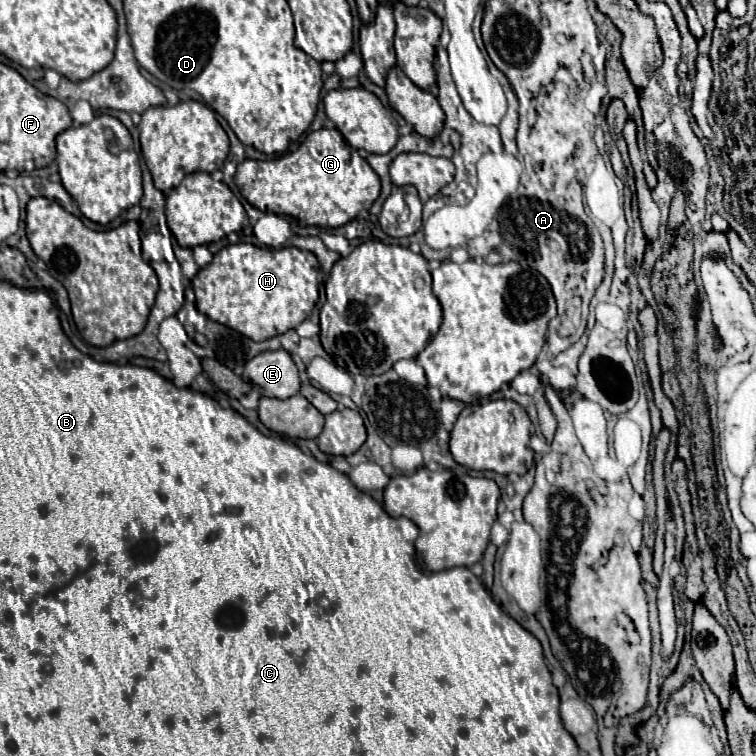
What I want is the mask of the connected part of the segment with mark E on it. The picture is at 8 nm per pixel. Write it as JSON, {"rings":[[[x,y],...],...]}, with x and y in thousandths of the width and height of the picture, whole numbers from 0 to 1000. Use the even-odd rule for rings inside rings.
{"rings":[[[374,462],[348,464],[324,480],[321,501],[345,522],[380,528],[396,520],[396,493],[385,470]]]}

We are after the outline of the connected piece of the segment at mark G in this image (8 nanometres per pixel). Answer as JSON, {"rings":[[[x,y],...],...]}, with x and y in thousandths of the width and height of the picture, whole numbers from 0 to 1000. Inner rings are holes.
{"rings":[[[446,171],[411,173],[388,202],[377,202],[356,213],[324,210],[321,216],[313,218],[311,242],[316,255],[343,279],[364,282],[364,284],[385,284],[393,290],[398,300],[419,298],[430,303],[443,303],[470,290],[480,276],[488,276],[493,271],[493,266],[501,261],[504,253],[499,229],[485,218],[485,213],[467,194],[459,192],[459,187],[451,181]]]}

